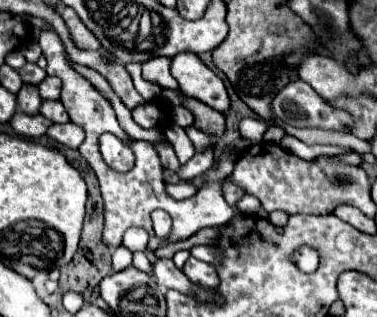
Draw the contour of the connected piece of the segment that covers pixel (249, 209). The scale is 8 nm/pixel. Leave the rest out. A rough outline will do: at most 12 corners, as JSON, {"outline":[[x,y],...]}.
{"outline":[[244,195],[236,203],[244,215],[256,215],[260,201],[252,195]]}

